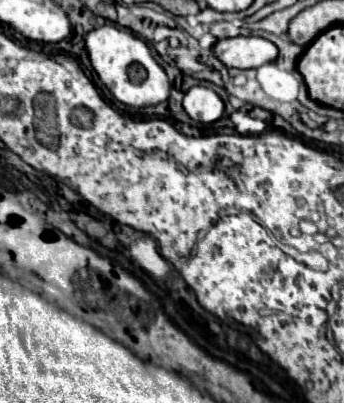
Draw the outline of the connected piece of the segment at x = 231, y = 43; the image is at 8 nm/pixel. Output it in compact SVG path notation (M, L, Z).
M234 37L220 39L214 45L214 55L226 65L236 69L256 69L278 59L278 47L262 37Z

